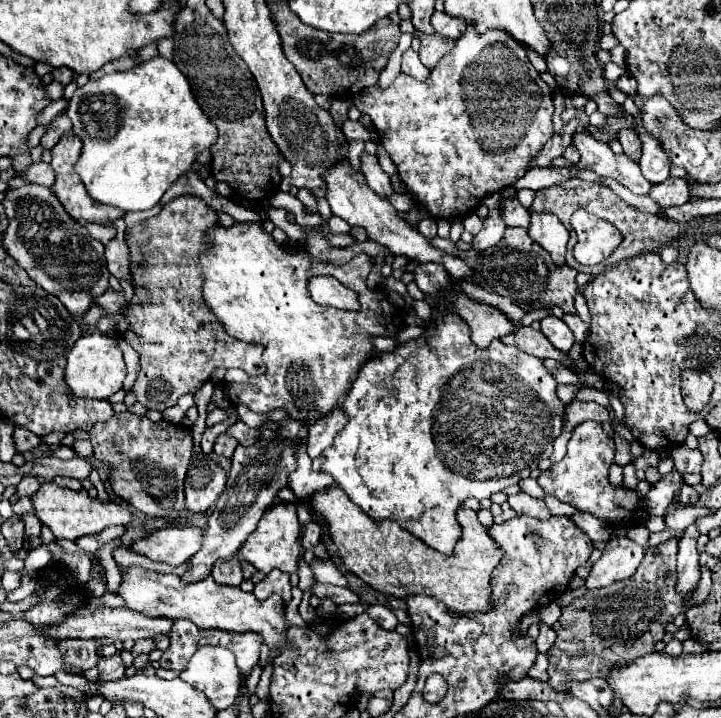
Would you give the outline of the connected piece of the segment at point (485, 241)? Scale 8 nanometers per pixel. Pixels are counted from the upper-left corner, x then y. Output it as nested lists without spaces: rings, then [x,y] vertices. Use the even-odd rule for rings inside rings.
[[[494,205],[494,207],[490,207],[490,219],[484,221],[484,227],[474,237],[472,247],[478,249],[478,251],[484,251],[488,247],[494,247],[504,237],[504,231],[506,231],[506,223],[500,217],[500,209]]]

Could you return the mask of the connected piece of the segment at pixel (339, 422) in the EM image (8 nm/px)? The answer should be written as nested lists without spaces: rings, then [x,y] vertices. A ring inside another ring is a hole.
[[[334,407],[334,411],[330,415],[326,415],[326,419],[320,419],[318,423],[314,423],[308,429],[308,439],[306,439],[308,455],[314,459],[324,449],[328,449],[334,443],[334,437],[342,429],[344,423],[346,423],[346,415],[340,407]]]

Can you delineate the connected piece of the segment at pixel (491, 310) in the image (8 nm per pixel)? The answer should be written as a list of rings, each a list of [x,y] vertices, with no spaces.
[[[454,293],[454,311],[470,325],[472,341],[486,349],[492,339],[502,339],[516,331],[516,325],[496,307],[468,299],[464,293]]]

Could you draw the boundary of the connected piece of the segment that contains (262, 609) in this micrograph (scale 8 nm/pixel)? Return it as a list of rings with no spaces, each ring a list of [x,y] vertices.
[[[128,567],[122,575],[120,593],[126,601],[128,609],[146,613],[146,615],[166,615],[168,619],[190,619],[202,629],[224,629],[224,631],[236,631],[246,633],[254,631],[260,633],[270,649],[294,649],[286,641],[288,633],[288,621],[286,621],[286,603],[280,595],[270,595],[266,601],[256,599],[252,593],[244,593],[240,587],[232,585],[220,585],[212,577],[202,579],[198,583],[192,583],[190,587],[182,587],[180,577],[176,575],[158,575],[144,571],[142,567]]]

